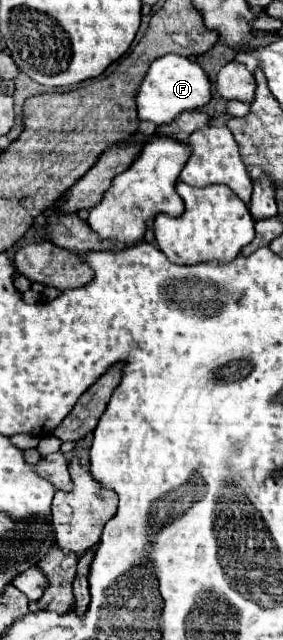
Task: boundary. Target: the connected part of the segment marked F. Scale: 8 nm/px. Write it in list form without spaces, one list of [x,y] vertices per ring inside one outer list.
[[[166,54],[162,58],[158,58],[156,62],[152,62],[144,82],[140,84],[138,98],[136,98],[138,116],[140,116],[140,120],[148,120],[148,122],[154,122],[158,126],[168,124],[180,112],[206,106],[212,100],[210,88],[212,88],[210,78],[198,62],[184,58],[184,56],[178,56],[178,54]]]

